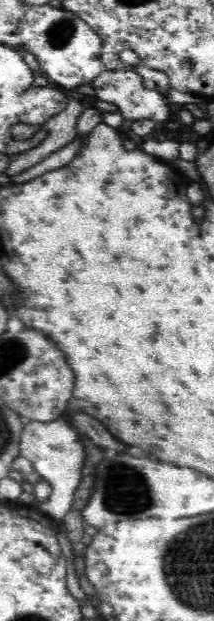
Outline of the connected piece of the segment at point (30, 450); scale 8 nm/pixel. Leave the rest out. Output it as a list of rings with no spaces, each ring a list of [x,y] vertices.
[[[25,421],[19,449],[21,456],[29,459],[35,471],[43,477],[52,488],[51,495],[45,501],[36,504],[37,509],[51,521],[61,524],[63,516],[73,505],[73,493],[81,483],[81,473],[85,462],[85,447],[79,441],[78,431],[67,421],[35,422]]]

